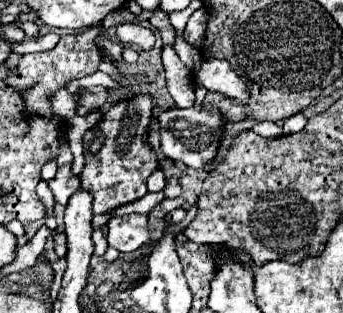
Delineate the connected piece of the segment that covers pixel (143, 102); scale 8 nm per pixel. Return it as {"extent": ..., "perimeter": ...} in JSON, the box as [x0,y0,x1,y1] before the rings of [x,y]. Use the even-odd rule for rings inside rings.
{"extent":[80,94,158,212],"perimeter":[[[132,94],[108,108],[104,114],[104,120],[98,124],[98,130],[106,134],[106,144],[102,150],[94,156],[88,152],[90,140],[94,138],[94,132],[86,132],[84,136],[84,154],[86,154],[86,166],[80,176],[82,188],[92,192],[94,196],[94,212],[110,212],[116,206],[134,202],[142,198],[146,190],[148,176],[158,168],[158,156],[150,148],[148,142],[144,142],[144,134],[150,130],[152,124],[152,96],[150,94]]]}

